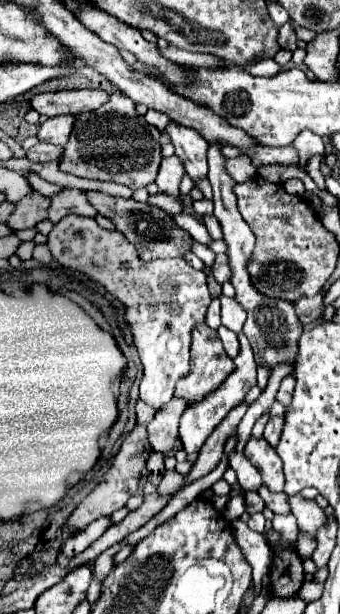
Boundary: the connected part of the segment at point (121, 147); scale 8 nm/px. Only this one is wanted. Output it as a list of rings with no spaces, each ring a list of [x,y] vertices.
[[[115,91],[105,107],[77,117],[59,161],[61,171],[97,181],[115,181],[131,189],[141,189],[155,181],[161,163],[161,131],[135,113],[131,99],[121,99],[127,99],[127,95]]]

